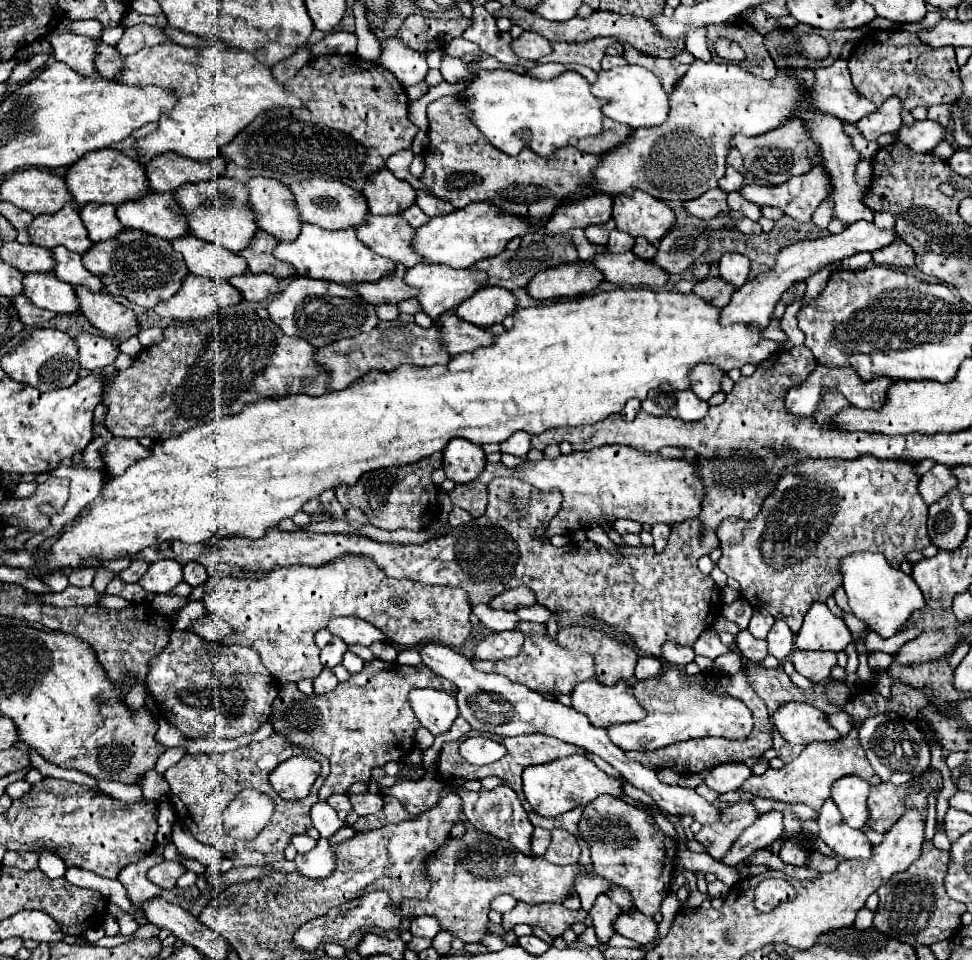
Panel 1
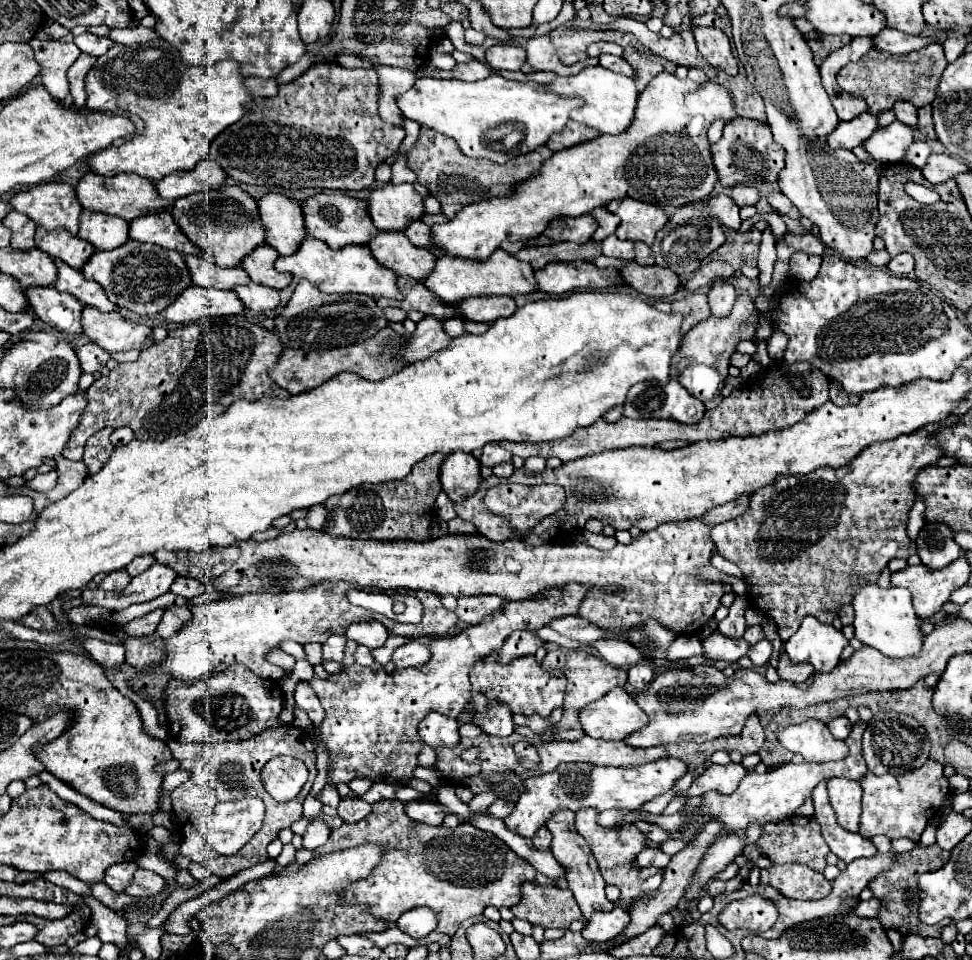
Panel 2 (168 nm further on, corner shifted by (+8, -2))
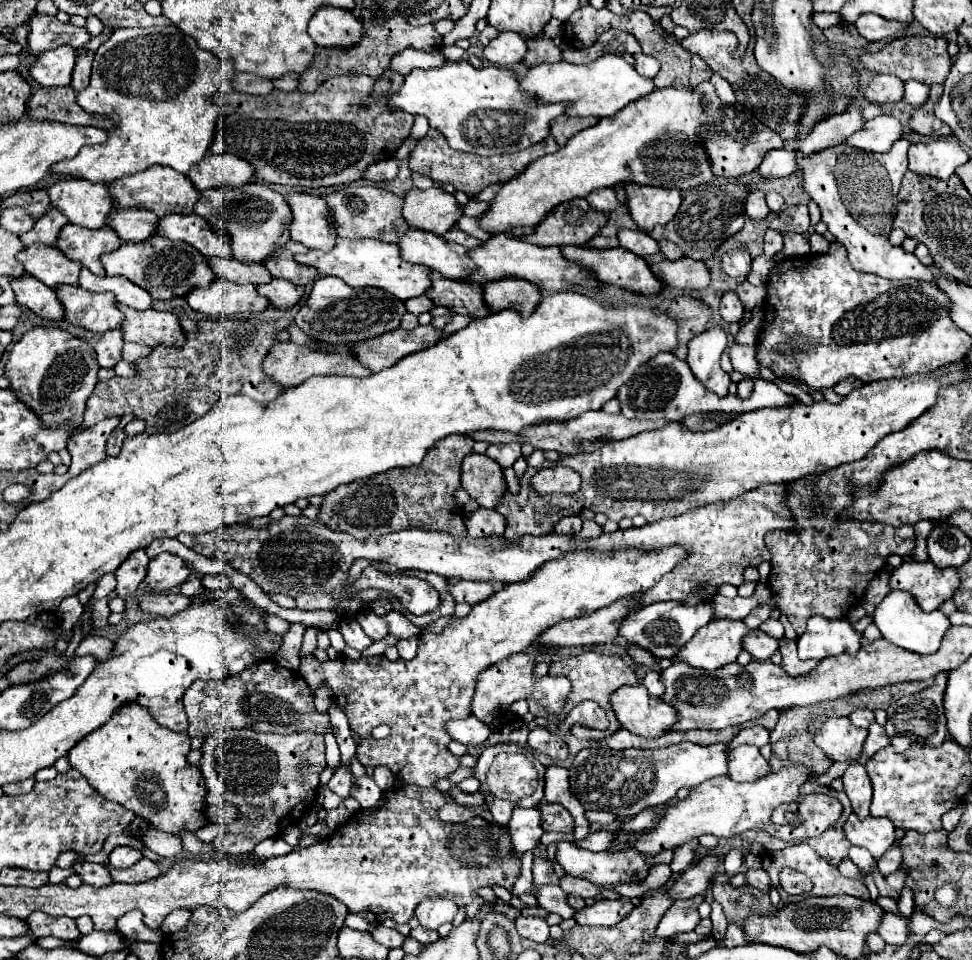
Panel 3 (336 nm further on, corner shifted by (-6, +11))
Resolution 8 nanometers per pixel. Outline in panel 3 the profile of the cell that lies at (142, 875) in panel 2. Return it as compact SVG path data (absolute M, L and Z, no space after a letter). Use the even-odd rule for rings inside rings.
M142 858L140 862L136 862L134 866L130 868L112 868L110 864L106 866L110 870L110 876L112 876L112 882L124 882L124 884L138 884L138 882L148 882L148 878L156 878L156 874L160 872L158 864L148 860L148 858Z

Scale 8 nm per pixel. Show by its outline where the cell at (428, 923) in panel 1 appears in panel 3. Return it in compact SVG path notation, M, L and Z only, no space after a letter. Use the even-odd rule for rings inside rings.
M424 900L416 908L416 916L424 928L436 930L438 926L452 922L458 912L458 906L452 900Z

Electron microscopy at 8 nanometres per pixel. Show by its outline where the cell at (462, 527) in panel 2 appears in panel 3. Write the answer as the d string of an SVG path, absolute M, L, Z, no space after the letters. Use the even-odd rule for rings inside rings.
M478 508L476 512L466 514L466 528L472 540L486 536L502 536L506 530L506 518L496 510Z

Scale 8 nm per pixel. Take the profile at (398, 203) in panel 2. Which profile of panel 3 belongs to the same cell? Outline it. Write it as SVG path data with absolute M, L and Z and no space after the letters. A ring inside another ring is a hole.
M412 188L404 198L402 214L412 228L442 236L458 224L462 208L452 194L446 194L440 188Z

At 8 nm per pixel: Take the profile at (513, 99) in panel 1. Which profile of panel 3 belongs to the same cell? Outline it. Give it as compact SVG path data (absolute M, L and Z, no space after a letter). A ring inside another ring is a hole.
M444 62L430 70L412 70L402 88L390 96L390 110L402 110L412 116L426 116L430 128L440 132L452 150L496 156L500 152L524 150L548 136L550 122L564 114L568 104L542 104L524 94L518 86L518 74L498 66L472 68L468 62Z

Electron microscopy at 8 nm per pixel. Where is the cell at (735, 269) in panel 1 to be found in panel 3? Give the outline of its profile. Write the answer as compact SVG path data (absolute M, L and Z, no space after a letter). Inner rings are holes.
M726 292L720 300L720 316L724 322L732 324L732 322L740 322L744 314L744 306L738 300L738 296L734 292Z

